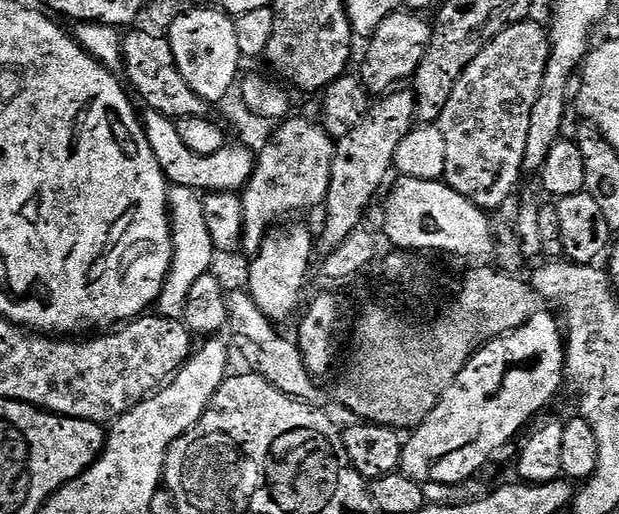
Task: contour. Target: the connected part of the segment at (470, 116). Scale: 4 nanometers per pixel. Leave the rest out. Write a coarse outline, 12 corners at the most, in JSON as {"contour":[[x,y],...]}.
{"contour":[[509,25],[437,126],[445,173],[494,213],[524,174],[546,26]]}

